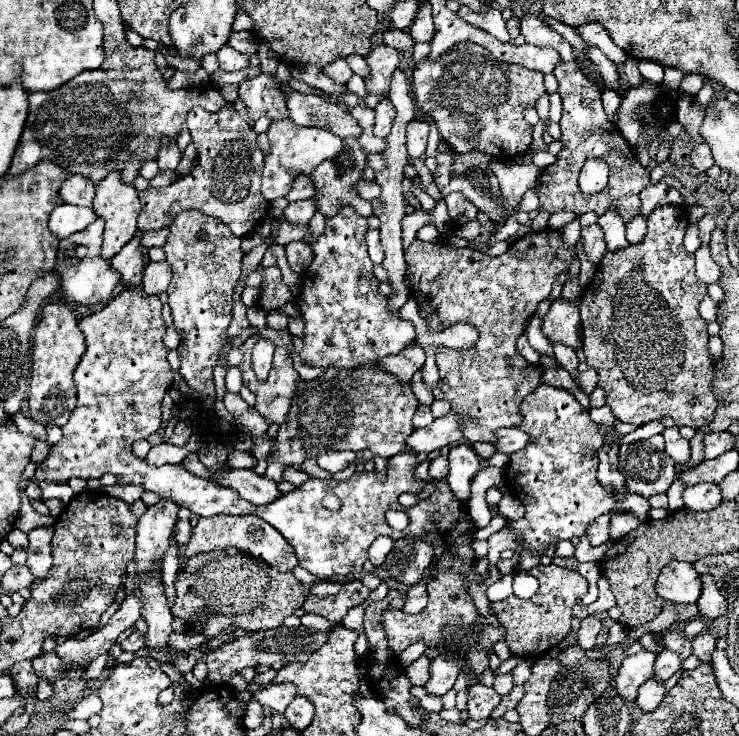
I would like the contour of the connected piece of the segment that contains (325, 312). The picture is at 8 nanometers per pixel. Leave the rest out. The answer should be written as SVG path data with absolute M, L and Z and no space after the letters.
M340 208L336 216L326 218L324 232L312 242L314 260L304 274L302 294L298 296L298 306L302 312L304 328L304 350L300 352L302 360L314 366L334 366L334 368L358 368L378 358L398 354L408 344L414 342L414 326L408 320L402 320L396 312L388 310L388 298L378 292L378 280L372 276L372 262L366 250L366 218L356 214L354 208Z

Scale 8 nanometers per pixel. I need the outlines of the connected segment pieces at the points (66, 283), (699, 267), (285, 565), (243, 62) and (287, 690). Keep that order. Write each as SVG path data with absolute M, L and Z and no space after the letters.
M98 218L82 232L76 232L64 240L60 240L58 258L56 258L56 274L60 274L60 288L62 292L84 306L98 306L100 302L108 300L112 290L118 286L120 276L110 268L110 262L100 256L100 244L102 244L102 230L104 222Z
M700 246L694 252L696 276L701 282L711 284L720 280L720 266L710 258L708 246Z
M228 514L200 518L198 526L192 530L188 544L178 546L178 558L188 560L196 554L216 552L216 550L224 552L226 548L238 548L240 552L244 552L252 558L258 558L280 572L290 572L294 566L298 566L294 548L284 540L284 536L274 526L270 526L268 522L264 522L262 518L256 518L256 516L228 516Z
M222 46L222 48L216 52L216 56L218 56L218 62L220 62L220 68L222 68L222 70L228 70L228 72L232 72L232 70L242 70L242 68L248 66L248 58L244 58L240 52L236 52L236 50L230 48L230 46Z
M270 684L258 692L254 692L254 698L262 704L272 708L274 712L284 712L288 708L288 704L298 696L296 686L292 684Z

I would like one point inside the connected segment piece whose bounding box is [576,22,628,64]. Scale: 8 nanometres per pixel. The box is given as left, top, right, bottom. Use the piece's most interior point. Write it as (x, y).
(592, 33)

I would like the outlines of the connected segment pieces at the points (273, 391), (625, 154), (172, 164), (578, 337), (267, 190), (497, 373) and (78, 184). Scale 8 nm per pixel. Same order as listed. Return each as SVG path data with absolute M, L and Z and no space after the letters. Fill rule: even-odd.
M264 328L264 338L272 340L276 350L274 350L274 362L272 362L272 370L270 370L270 376L266 382L258 382L256 376L254 376L254 370L252 370L252 348L254 344L262 338L262 334L254 334L250 336L242 346L240 346L240 352L244 356L242 364L240 364L240 370L242 370L242 378L244 378L244 384L250 388L250 392L256 396L256 410L260 412L260 416L264 416L268 422L274 422L274 424L284 424L286 416L288 416L288 410L290 410L290 404L292 404L292 396L294 396L294 390L300 382L300 376L298 372L294 370L294 362L292 362L292 356L288 352L288 344L294 340L294 336L288 332L288 330L272 330L272 328Z
M524 16L520 24L522 24L520 26L522 36L526 38L528 44L554 48L562 60L554 68L554 76L558 80L558 94L562 96L562 104L564 104L564 108L562 108L564 112L560 118L560 138L564 142L564 148L558 152L556 162L546 166L540 174L540 178L548 178L548 182L542 182L536 186L538 198L540 198L540 208L550 214L568 210L578 216L584 212L596 212L598 216L602 216L609 208L614 208L622 216L624 224L628 224L634 216L640 213L639 193L648 186L649 174L646 174L646 170L638 164L634 150L624 140L620 130L608 120L608 116L602 108L602 98L600 98L598 86L580 68L572 46L558 32L554 32L548 24L544 24L542 20L538 20L534 16ZM590 158L600 158L610 166L610 184L600 194L586 196L578 188L578 174L580 174L584 162Z
M164 142L164 146L160 146L160 154L156 158L160 170L176 170L178 162L180 162L180 150L176 146L176 142Z
M562 298L554 300L542 322L542 332L550 342L560 342L574 350L582 348L582 326L578 306Z
M292 120L272 122L268 128L268 138L270 138L270 154L266 156L264 174L262 174L262 196L268 202L288 194L288 190L292 188L292 178L294 178L290 170L310 174L324 160L334 160L344 148L342 140L334 136L330 130L304 128L304 126L294 124Z
M544 230L530 232L524 238L518 238L510 244L508 254L492 258L472 248L454 248L446 240L438 238L436 242L414 240L404 252L408 264L408 276L412 282L412 298L418 304L420 316L428 322L428 328L442 330L442 326L452 326L460 320L472 324L480 332L480 340L474 348L466 352L440 348L436 352L436 366L440 370L440 384L434 388L434 398L448 400L456 414L464 414L464 438L468 442L492 442L494 432L498 428L510 428L520 424L520 402L542 384L542 368L530 366L516 350L516 338L526 330L528 320L536 312L538 304L550 296L552 284L560 272L568 272L572 258L576 256L572 250L564 248L560 230Z
M70 176L62 188L60 196L68 204L78 204L78 206L92 206L94 200L94 184L88 182L88 178L76 178Z

